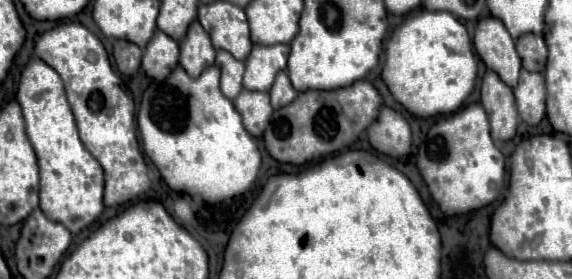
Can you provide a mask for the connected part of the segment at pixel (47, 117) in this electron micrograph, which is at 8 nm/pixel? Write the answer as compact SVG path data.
M33 56L21 72L17 102L21 104L27 136L39 164L39 206L49 220L65 224L71 234L77 234L103 212L103 168L79 140L75 118L59 80L61 76L51 66Z

